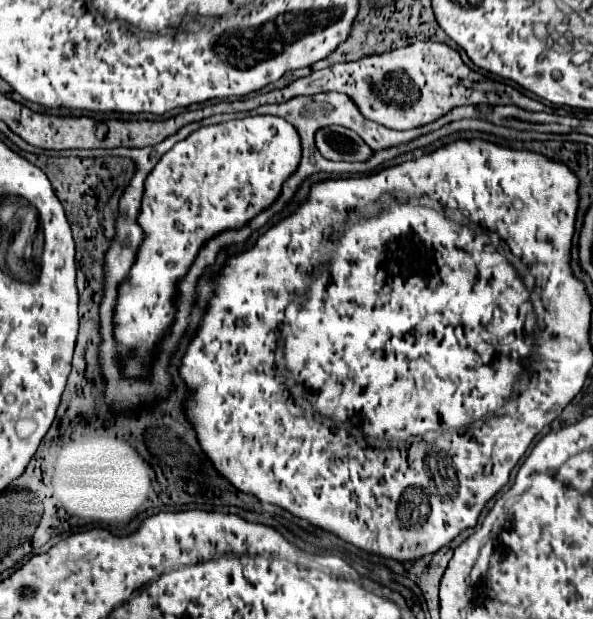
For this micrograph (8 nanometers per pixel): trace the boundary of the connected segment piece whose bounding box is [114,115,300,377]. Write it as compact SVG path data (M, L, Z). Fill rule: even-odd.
M256 115L244 117L238 121L228 121L212 127L200 127L184 141L176 143L152 169L146 181L142 213L138 223L146 231L144 245L140 247L138 261L130 269L128 279L120 285L118 309L114 315L116 321L116 339L122 349L126 349L124 373L140 375L148 369L150 357L148 351L160 341L160 337L168 331L174 309L172 299L176 295L176 281L184 277L188 265L196 259L196 253L204 241L224 229L238 229L262 209L266 209L280 193L282 183L296 169L300 161L300 137L296 129L274 115Z

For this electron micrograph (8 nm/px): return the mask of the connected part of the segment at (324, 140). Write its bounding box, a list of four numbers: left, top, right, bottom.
[316,127,372,161]

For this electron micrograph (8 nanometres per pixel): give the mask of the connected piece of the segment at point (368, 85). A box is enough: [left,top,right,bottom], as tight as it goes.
[228,41,548,129]

